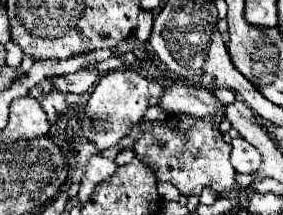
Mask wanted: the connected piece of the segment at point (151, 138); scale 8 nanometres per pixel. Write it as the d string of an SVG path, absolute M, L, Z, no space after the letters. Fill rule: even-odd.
M217 112L209 118L191 118L185 114L169 116L165 122L155 122L151 132L143 134L135 144L133 152L139 158L147 158L153 162L153 174L157 180L171 182L179 188L181 194L193 192L201 194L205 186L211 186L219 194L229 194L237 190L235 182L235 168L231 166L231 144L221 140L221 132L217 130L223 114ZM159 142L163 146L159 146Z

